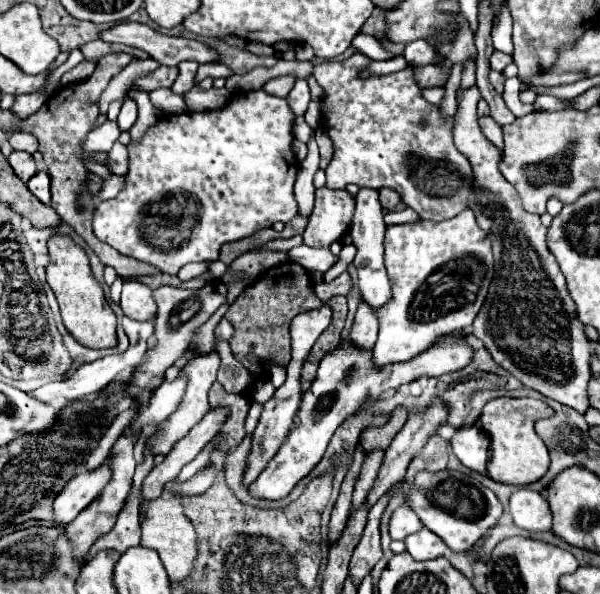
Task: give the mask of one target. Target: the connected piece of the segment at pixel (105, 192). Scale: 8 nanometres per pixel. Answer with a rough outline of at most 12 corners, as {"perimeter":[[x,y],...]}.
{"perimeter":[[126,176],[104,180],[98,200],[114,198],[126,184]]}

